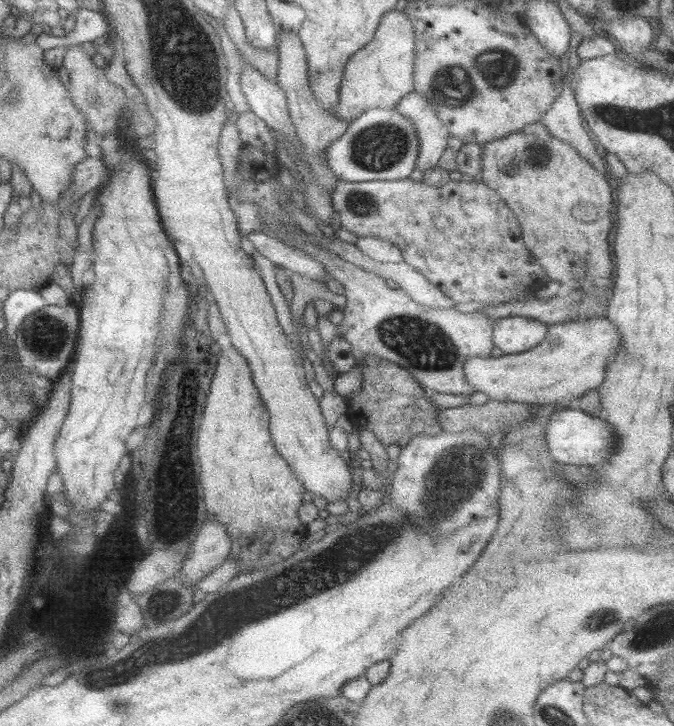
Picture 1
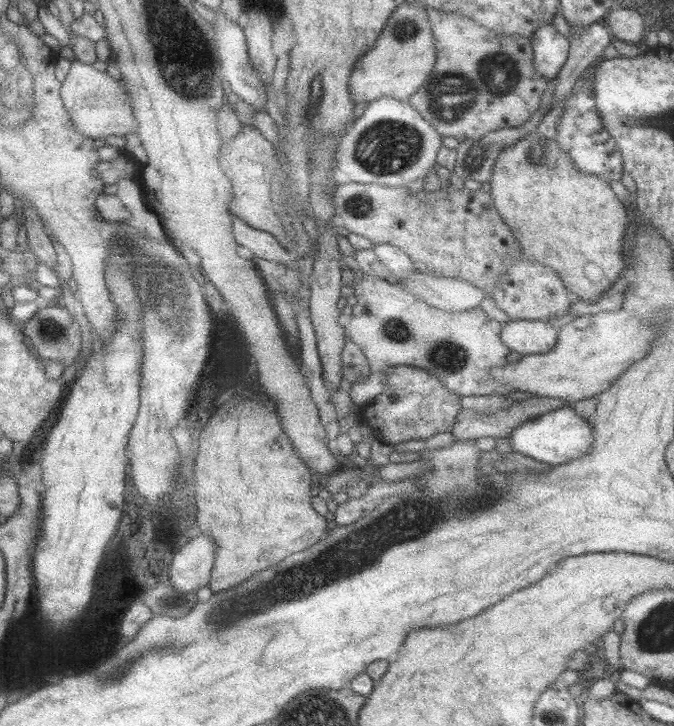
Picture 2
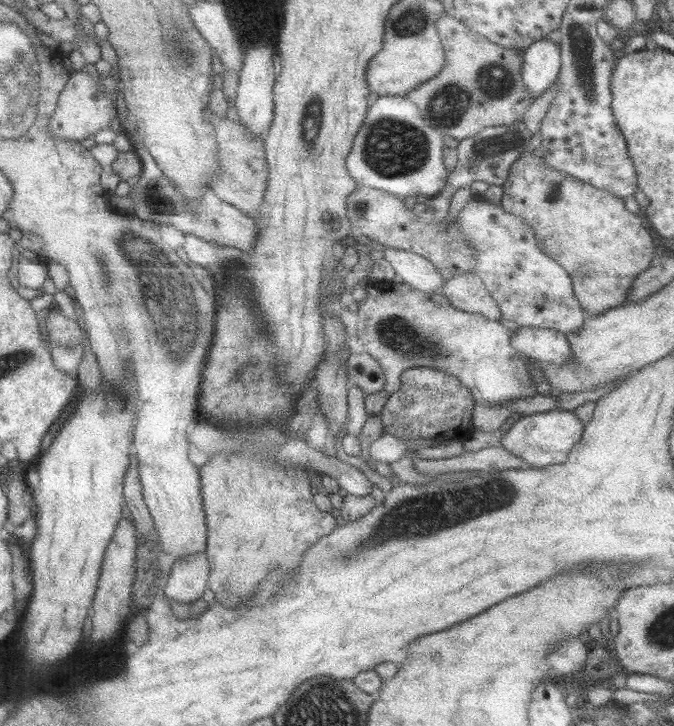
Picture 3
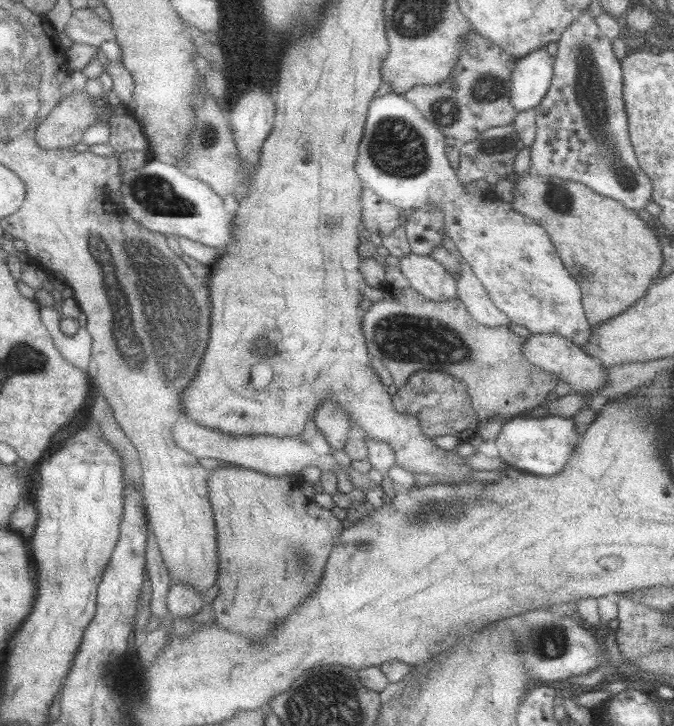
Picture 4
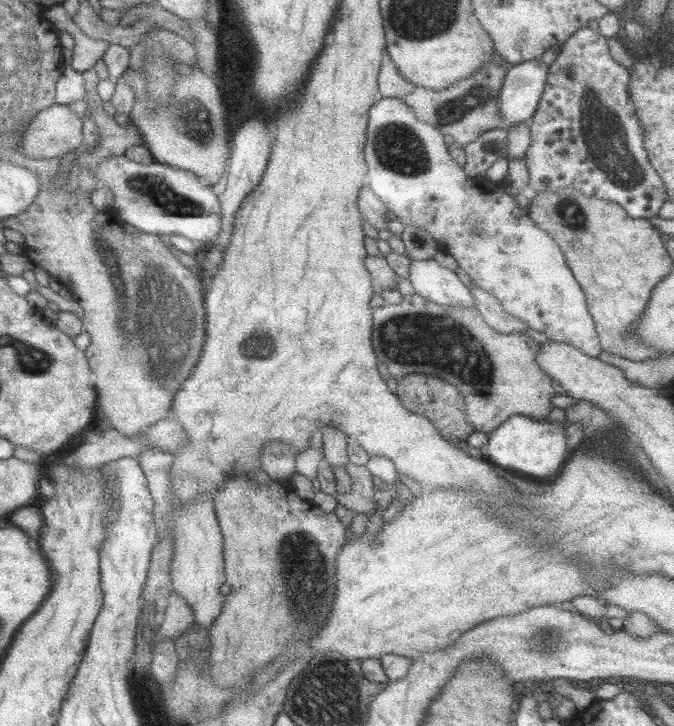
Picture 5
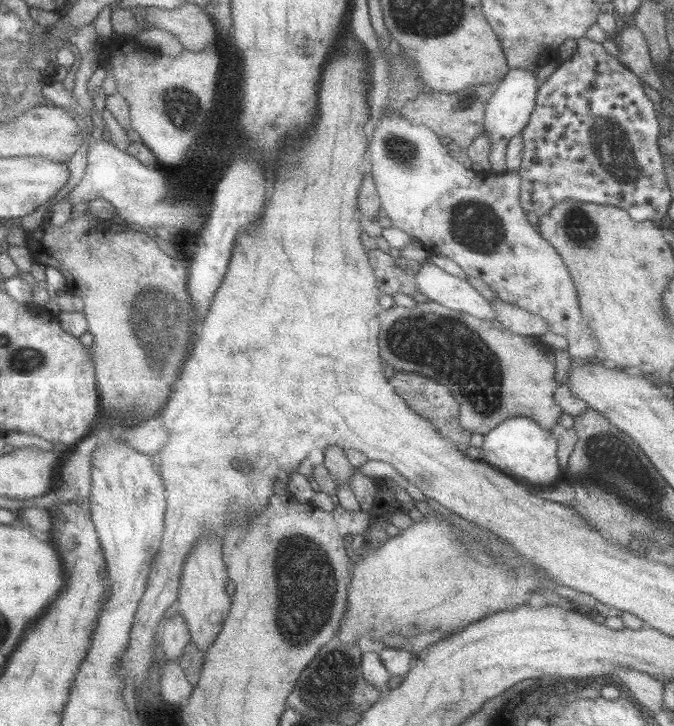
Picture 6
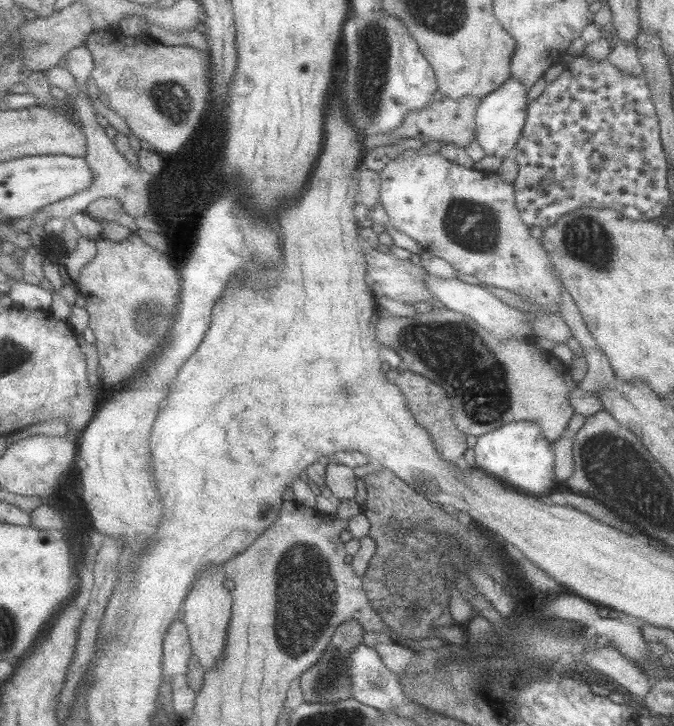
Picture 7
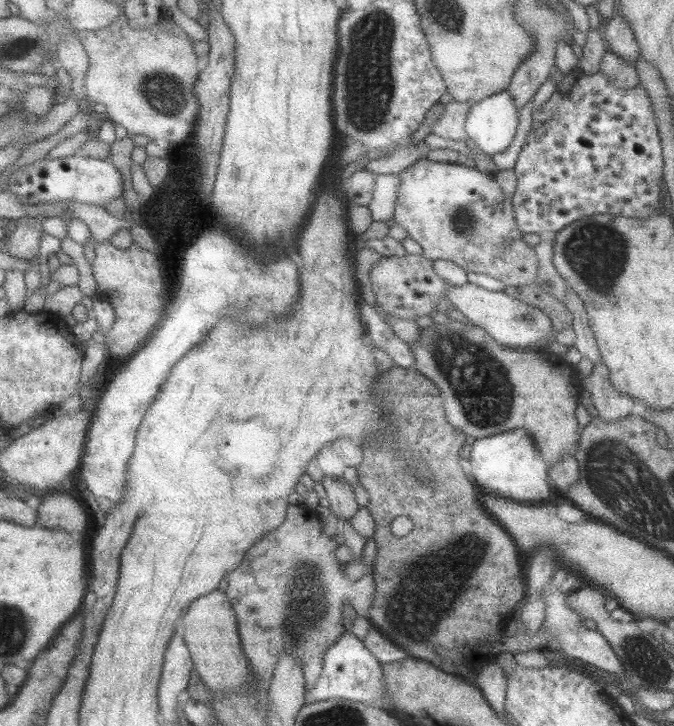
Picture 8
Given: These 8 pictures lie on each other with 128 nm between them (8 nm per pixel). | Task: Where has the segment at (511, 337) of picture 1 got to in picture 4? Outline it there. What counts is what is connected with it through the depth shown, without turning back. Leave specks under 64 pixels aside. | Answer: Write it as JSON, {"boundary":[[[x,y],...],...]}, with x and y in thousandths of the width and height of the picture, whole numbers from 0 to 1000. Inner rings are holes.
{"boundary":[[[791,460],[780,466],[777,477],[774,477],[774,488],[789,501],[800,504],[804,510],[813,510],[819,515],[826,515],[831,522],[838,523],[847,540],[864,543],[881,543],[887,540],[887,534],[893,537],[899,532],[899,521],[902,521],[904,508],[899,508],[886,493],[877,492],[861,478],[852,474],[843,466],[825,460]]]}

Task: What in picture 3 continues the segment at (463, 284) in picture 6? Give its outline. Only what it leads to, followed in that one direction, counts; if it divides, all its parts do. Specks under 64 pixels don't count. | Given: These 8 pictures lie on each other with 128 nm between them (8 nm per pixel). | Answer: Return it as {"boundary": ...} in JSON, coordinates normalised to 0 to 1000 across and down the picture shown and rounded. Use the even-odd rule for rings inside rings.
{"boundary":[[[576,342],[570,344],[571,355],[579,361],[588,379],[593,379],[604,393],[611,393],[626,402],[653,404],[662,384],[632,354],[614,346]]]}

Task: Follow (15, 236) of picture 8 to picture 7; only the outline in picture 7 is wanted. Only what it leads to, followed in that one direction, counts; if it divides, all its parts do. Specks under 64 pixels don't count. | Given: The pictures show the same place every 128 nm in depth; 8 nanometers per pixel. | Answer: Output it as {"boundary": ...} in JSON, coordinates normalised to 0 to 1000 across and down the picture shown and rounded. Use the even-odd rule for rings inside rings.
{"boundary":[[[129,62],[111,66],[107,72],[99,74],[98,92],[113,105],[119,128],[116,132],[110,132],[104,136],[104,142],[108,146],[113,163],[126,175],[132,190],[132,207],[128,212],[128,219],[136,233],[142,236],[142,248],[139,253],[134,256],[131,262],[125,262],[113,270],[104,270],[95,275],[82,278],[79,282],[65,285],[61,291],[56,291],[49,300],[49,309],[43,314],[45,325],[47,325],[47,333],[50,340],[74,340],[77,336],[73,333],[74,322],[68,315],[71,306],[80,303],[80,300],[95,300],[98,303],[107,303],[110,295],[119,295],[119,292],[128,292],[132,284],[148,275],[148,273],[172,271],[181,275],[184,285],[190,293],[196,295],[200,300],[220,298],[223,289],[223,255],[221,247],[224,244],[211,230],[202,231],[175,207],[172,196],[166,187],[160,187],[157,176],[148,171],[145,165],[145,152],[139,146],[139,140],[134,136],[134,118],[131,118],[131,110],[136,109],[136,99],[144,96],[144,85],[141,74],[132,67]]]}

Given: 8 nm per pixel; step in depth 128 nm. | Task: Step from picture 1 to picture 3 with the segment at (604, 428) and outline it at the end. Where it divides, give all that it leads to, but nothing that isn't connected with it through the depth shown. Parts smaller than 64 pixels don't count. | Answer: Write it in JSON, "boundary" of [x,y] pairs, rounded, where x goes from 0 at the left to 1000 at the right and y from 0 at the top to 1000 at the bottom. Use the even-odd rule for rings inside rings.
{"boundary":[[[822,565],[818,567],[776,572],[745,603],[745,616],[757,625],[803,646],[810,642],[829,640],[843,632],[847,618],[864,605],[866,584],[849,566]]]}

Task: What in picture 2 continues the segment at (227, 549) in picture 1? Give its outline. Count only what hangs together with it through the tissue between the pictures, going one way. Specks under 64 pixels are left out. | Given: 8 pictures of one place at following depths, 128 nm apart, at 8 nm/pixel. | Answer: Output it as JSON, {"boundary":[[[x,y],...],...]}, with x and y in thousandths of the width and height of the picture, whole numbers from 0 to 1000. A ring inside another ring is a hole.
{"boundary":[[[301,733],[273,751],[255,769],[252,798],[258,807],[273,815],[294,815],[310,807],[320,785],[322,752],[318,741]]]}

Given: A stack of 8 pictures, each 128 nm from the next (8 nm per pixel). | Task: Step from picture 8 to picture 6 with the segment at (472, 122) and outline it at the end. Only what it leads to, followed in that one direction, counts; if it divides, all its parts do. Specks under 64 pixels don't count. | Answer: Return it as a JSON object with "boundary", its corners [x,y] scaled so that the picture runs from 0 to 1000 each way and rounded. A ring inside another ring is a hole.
{"boundary":[[[757,95],[751,102],[751,106],[737,117],[737,123],[730,128],[724,145],[721,145],[721,157],[718,158],[718,178],[717,185],[721,185],[730,196],[730,202],[727,202],[727,218],[726,223],[728,226],[727,238],[745,240],[754,237],[751,231],[751,204],[757,191],[767,185],[773,185],[776,176],[783,171],[786,165],[789,153],[792,152],[795,143],[795,131],[798,129],[798,113],[795,112],[797,102],[785,99],[776,95]]]}

